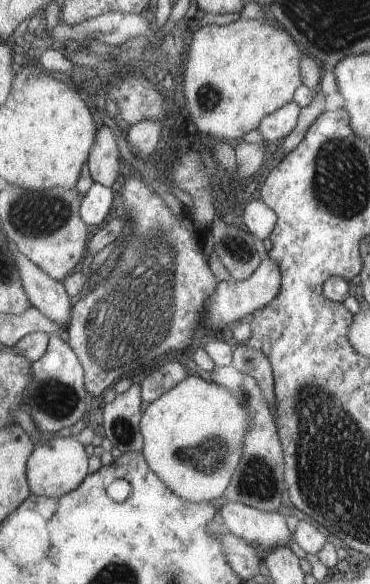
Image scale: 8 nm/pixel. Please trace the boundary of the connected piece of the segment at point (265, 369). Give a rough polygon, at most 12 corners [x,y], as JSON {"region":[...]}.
{"region":[[234,344],[231,365],[254,377],[274,410],[271,366],[260,350]]}

